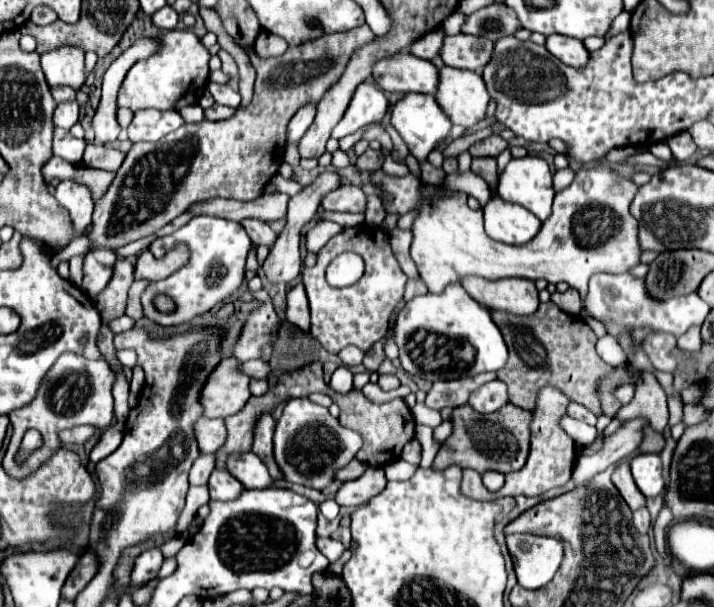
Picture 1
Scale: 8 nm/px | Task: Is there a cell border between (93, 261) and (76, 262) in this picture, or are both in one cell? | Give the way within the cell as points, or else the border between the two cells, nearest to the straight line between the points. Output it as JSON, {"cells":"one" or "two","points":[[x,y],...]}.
{"cells":"two","points":[[79,287],[81,286],[83,280],[82,266],[84,254]]}

